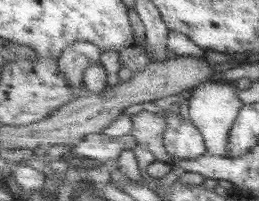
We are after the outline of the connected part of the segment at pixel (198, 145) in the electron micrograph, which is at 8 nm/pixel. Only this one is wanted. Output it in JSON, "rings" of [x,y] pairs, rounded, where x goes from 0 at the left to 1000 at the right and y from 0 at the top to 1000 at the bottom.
{"rings":[[[629,557],[649,612],[637,662],[641,741],[664,781],[764,791],[803,756],[784,657],[734,592],[710,592],[695,557]]]}

